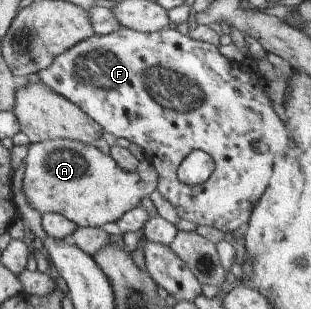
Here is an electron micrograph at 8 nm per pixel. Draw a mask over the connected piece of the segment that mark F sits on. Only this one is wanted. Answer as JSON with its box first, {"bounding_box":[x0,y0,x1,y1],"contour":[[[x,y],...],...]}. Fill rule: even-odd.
{"bounding_box":[32,27,290,233],"contour":[[[124,27],[115,30],[113,33],[105,35],[93,35],[81,42],[77,42],[75,46],[71,46],[69,50],[59,54],[51,62],[50,66],[47,66],[44,70],[37,72],[32,78],[39,80],[41,84],[45,82],[45,86],[61,96],[65,96],[67,100],[71,100],[75,106],[81,108],[93,120],[97,122],[97,125],[109,132],[114,137],[125,138],[129,143],[137,144],[139,148],[147,156],[147,160],[154,168],[157,174],[156,190],[175,208],[177,216],[182,220],[191,222],[195,225],[204,225],[208,228],[217,228],[220,232],[230,233],[231,230],[235,230],[247,222],[253,206],[259,201],[261,194],[267,188],[271,174],[272,174],[272,160],[276,156],[283,156],[287,152],[290,143],[289,136],[287,135],[284,124],[279,120],[277,114],[273,112],[271,108],[271,100],[269,100],[264,89],[267,81],[260,73],[247,72],[240,70],[241,64],[239,62],[229,62],[226,58],[221,56],[218,52],[218,48],[201,40],[194,40],[190,38],[182,29],[167,29],[163,28],[158,32],[141,33],[132,29]],[[193,151],[202,151],[207,154],[213,162],[213,172],[211,176],[205,180],[202,184],[193,186],[187,186],[187,184],[181,184],[177,180],[176,171],[179,164]]]}

